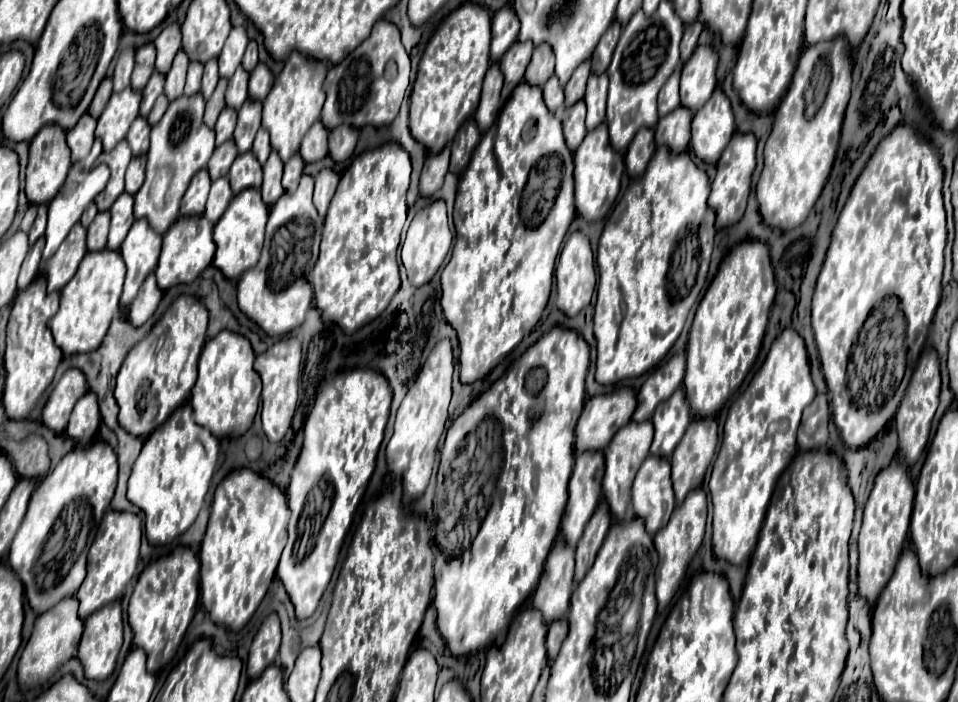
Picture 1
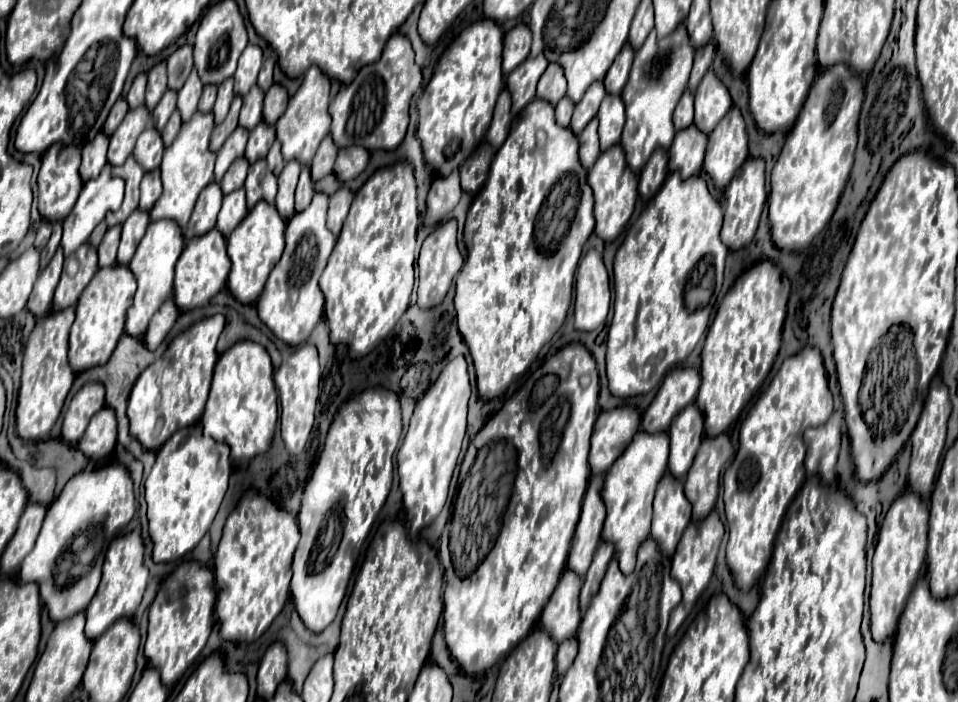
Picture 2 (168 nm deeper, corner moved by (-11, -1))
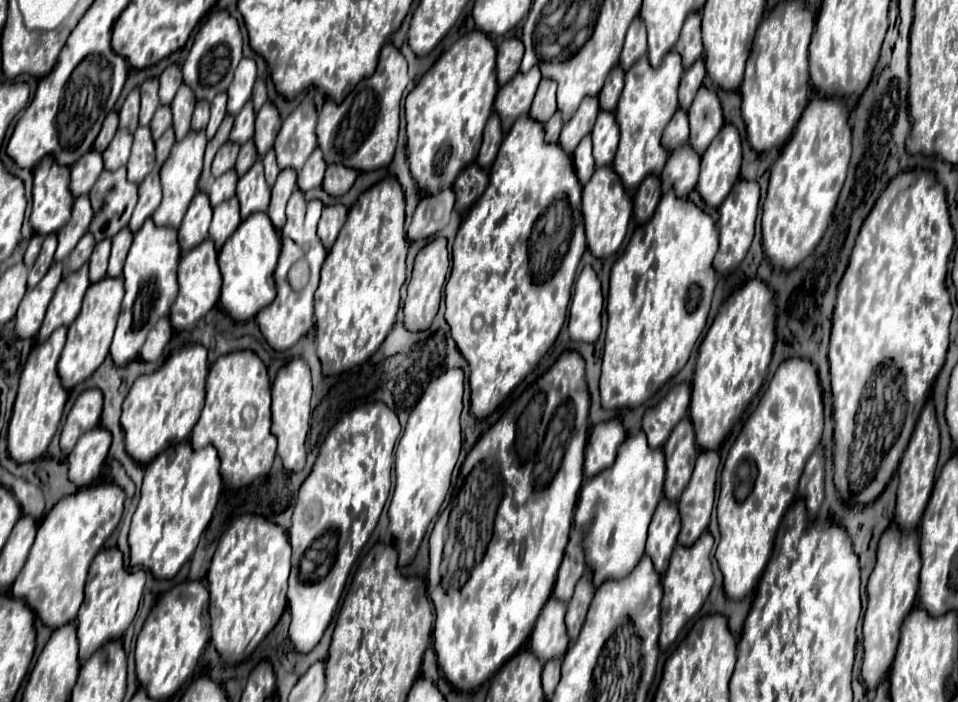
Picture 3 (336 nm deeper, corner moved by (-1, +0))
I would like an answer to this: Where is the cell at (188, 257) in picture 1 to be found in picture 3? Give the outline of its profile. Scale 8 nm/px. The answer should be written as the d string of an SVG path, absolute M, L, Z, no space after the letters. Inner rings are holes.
M209 238L203 240L199 246L181 254L179 268L177 268L177 282L179 282L179 294L171 306L169 320L175 330L191 330L215 306L215 302L219 300L219 290L221 290L217 250Z

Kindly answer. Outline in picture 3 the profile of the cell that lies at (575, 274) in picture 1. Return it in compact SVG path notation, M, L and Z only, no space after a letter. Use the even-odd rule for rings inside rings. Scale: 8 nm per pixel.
M587 264L575 280L569 306L569 336L579 342L595 342L601 334L603 294L595 270Z

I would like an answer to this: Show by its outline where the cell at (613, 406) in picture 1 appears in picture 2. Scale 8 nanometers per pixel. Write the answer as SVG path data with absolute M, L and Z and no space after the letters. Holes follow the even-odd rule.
M635 407L603 411L599 415L593 429L589 453L593 475L603 475L615 463L615 459L625 451L633 435L639 431L639 423L641 417Z

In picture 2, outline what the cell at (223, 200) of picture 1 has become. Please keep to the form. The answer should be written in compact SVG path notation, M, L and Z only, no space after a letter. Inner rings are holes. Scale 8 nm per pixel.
M237 189L229 195L223 197L223 207L219 211L219 219L217 219L217 229L229 237L231 231L245 219L247 215L247 203L245 203L245 191Z

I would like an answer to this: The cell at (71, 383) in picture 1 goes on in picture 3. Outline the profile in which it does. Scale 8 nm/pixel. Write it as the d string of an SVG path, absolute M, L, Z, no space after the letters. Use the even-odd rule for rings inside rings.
M97 388L83 390L77 396L73 408L67 414L67 420L63 424L61 438L59 438L61 452L65 456L73 450L79 434L83 434L83 432L87 432L87 430L91 430L91 428L95 428L99 424L101 406L103 406L103 394Z

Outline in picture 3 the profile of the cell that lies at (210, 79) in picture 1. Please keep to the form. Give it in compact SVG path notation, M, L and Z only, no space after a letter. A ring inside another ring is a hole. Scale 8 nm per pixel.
M225 92L217 94L213 98L213 102L211 102L211 118L209 118L209 124L207 124L207 138L209 140L213 138L213 134L217 132L223 116L225 116L225 102L227 102L227 94Z

